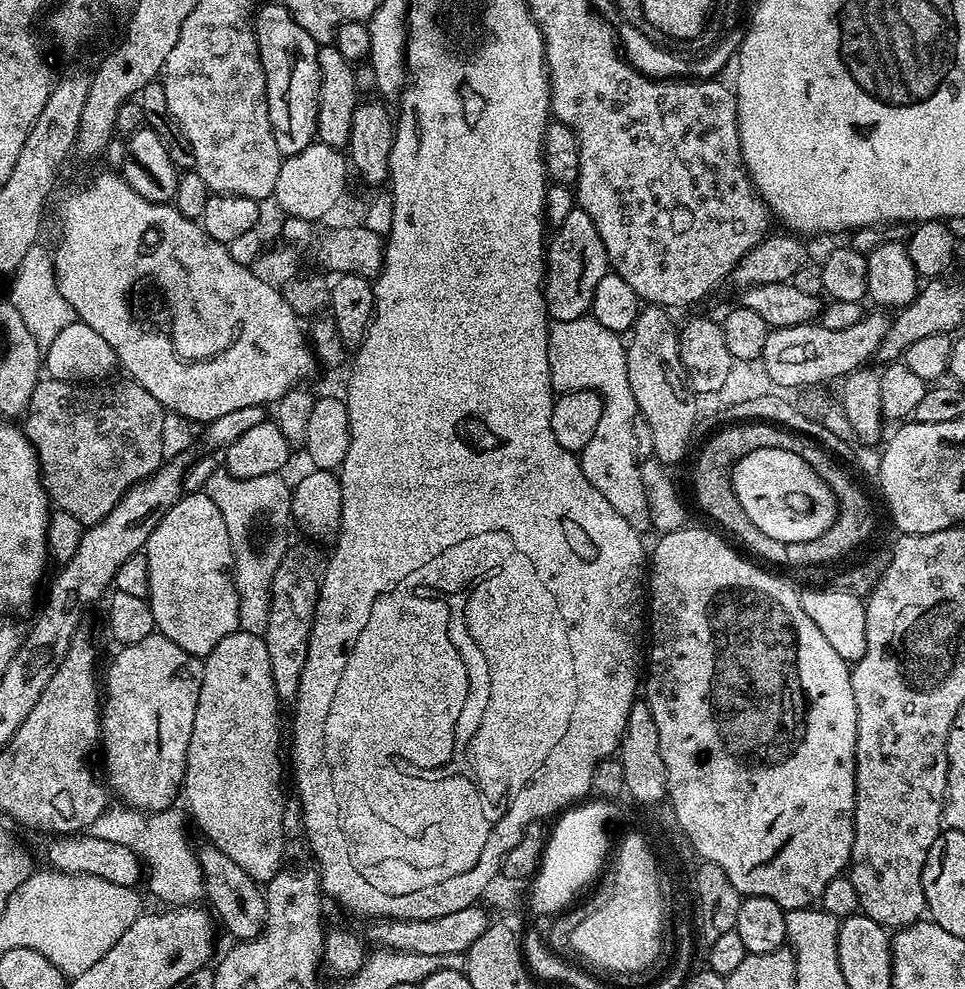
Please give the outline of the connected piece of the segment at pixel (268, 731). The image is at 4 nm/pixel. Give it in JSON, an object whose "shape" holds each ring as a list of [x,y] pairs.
{"shape":[[[239,630],[230,633],[210,654],[203,657],[204,673],[202,674],[202,690],[198,690],[198,710],[194,710],[194,730],[190,734],[190,746],[186,754],[186,770],[184,771],[184,782],[182,785],[182,800],[186,805],[187,815],[191,823],[200,827],[200,832],[205,836],[211,847],[222,850],[232,861],[238,862],[250,878],[258,882],[267,882],[274,878],[284,862],[284,832],[283,832],[283,808],[286,792],[280,789],[280,711],[282,705],[276,691],[274,690],[274,674],[270,670],[270,654],[266,650],[266,642],[263,636],[246,634]]]}

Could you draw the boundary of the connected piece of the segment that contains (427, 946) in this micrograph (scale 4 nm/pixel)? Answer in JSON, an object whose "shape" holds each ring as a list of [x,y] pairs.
{"shape":[[[474,902],[465,908],[456,908],[454,914],[442,914],[433,920],[413,918],[411,920],[372,920],[369,923],[369,945],[377,949],[414,954],[462,954],[468,953],[470,946],[486,934],[490,923],[489,913],[479,903]]]}

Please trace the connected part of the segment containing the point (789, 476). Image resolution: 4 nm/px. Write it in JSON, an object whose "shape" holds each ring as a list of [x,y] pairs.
{"shape":[[[754,450],[733,465],[731,478],[734,494],[750,522],[784,545],[810,542],[830,530],[835,521],[836,500],[830,486],[790,450]]]}

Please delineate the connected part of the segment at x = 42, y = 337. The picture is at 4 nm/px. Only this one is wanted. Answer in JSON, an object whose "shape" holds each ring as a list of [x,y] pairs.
{"shape":[[[37,242],[30,246],[26,258],[22,258],[18,271],[11,277],[12,296],[10,302],[14,310],[22,317],[22,322],[26,322],[26,330],[30,330],[31,337],[41,350],[50,346],[54,338],[58,338],[59,332],[66,330],[76,320],[76,312],[62,298],[60,287],[56,281],[56,270],[52,267],[53,253],[43,248],[43,243]]]}

